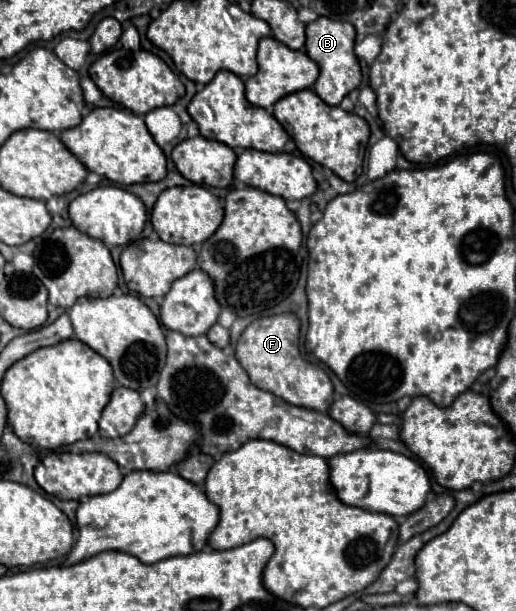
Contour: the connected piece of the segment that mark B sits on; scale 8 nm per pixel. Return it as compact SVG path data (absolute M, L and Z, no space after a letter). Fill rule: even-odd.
M319 17L317 21L307 25L305 53L319 67L319 77L313 85L313 91L327 105L339 105L345 95L349 95L353 89L359 87L361 67L359 67L359 59L353 53L353 45L355 45L355 27L347 21L335 21L329 17Z

